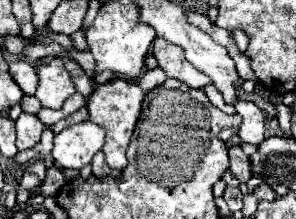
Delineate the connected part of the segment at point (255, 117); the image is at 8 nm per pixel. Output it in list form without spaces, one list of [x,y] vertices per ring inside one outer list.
[[[238,102],[236,112],[242,116],[242,124],[238,128],[240,142],[258,146],[266,138],[266,114],[254,102]]]

